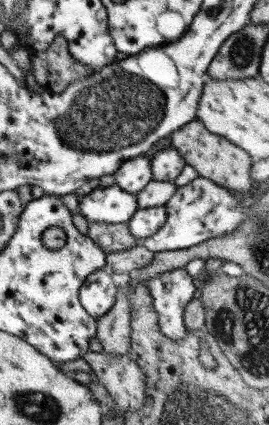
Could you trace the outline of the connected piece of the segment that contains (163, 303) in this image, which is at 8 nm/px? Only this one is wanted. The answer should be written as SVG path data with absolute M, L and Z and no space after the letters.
M185 268L172 269L146 279L160 332L174 342L186 335L182 315L195 293L191 279Z

